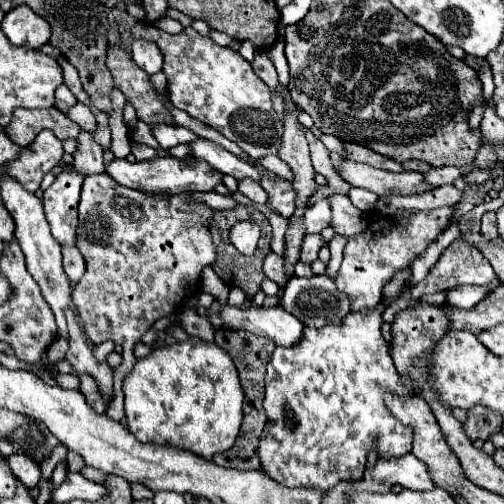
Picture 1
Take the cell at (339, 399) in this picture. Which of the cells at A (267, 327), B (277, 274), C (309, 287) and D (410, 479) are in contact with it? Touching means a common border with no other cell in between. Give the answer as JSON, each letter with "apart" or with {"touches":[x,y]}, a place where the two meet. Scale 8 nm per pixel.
{"A":{"touches":[295,343]},"B":"apart","C":{"touches":[329,323]},"D":{"touches":[394,457]}}

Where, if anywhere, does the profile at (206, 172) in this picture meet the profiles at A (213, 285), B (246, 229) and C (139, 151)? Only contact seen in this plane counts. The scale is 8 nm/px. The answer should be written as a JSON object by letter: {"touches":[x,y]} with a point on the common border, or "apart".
{"A":"apart","B":"apart","C":{"touches":[147,159]}}

